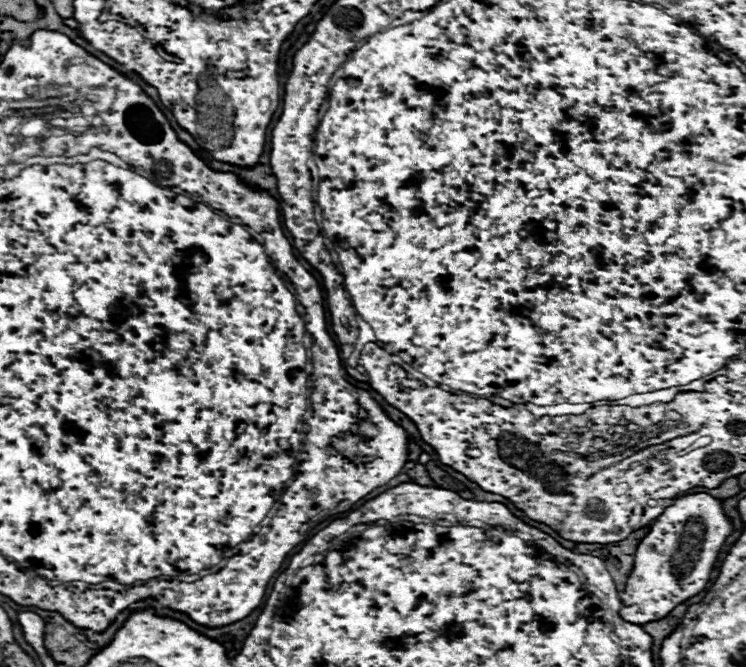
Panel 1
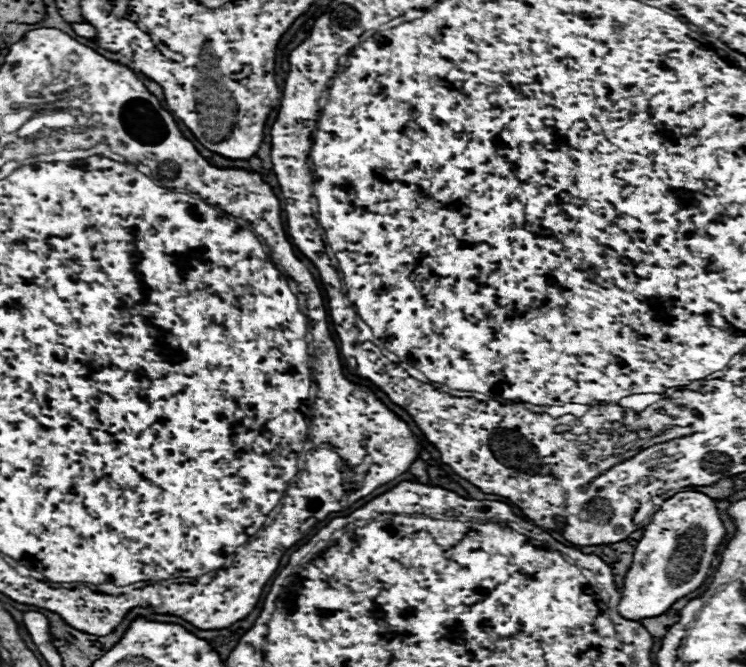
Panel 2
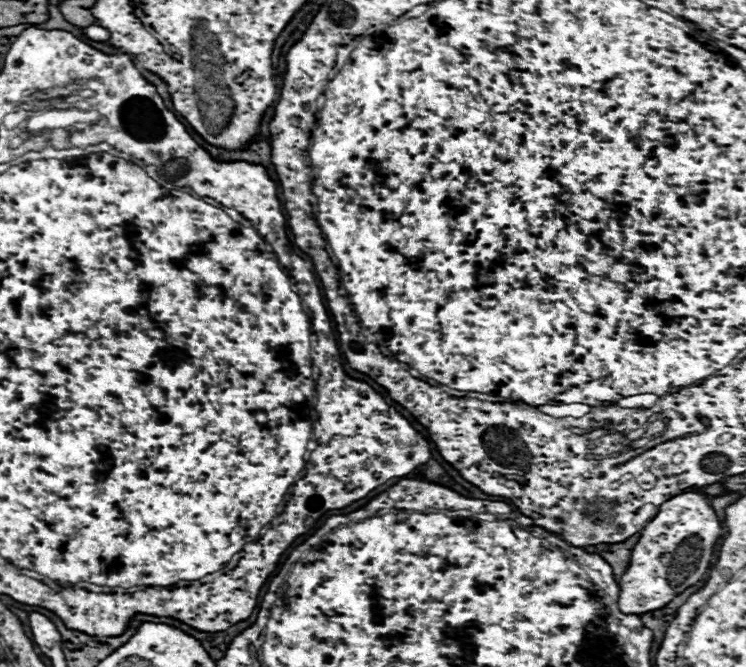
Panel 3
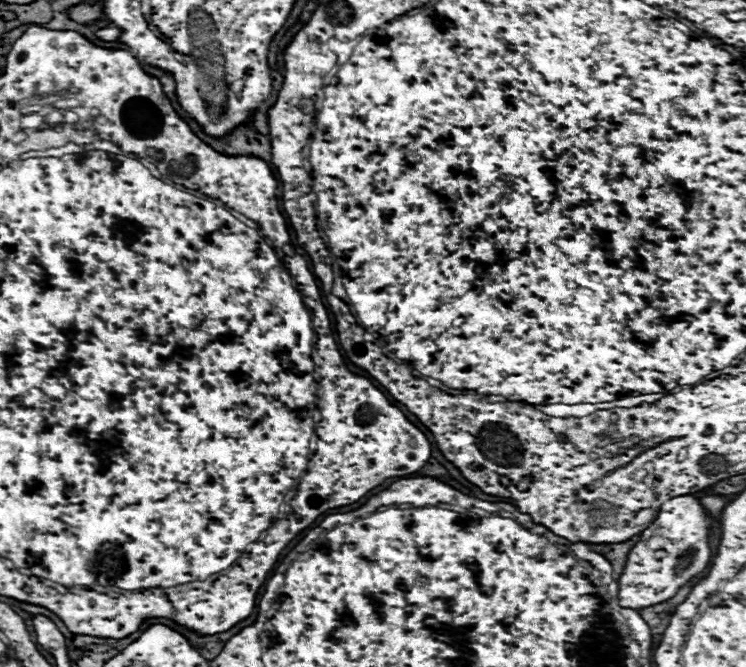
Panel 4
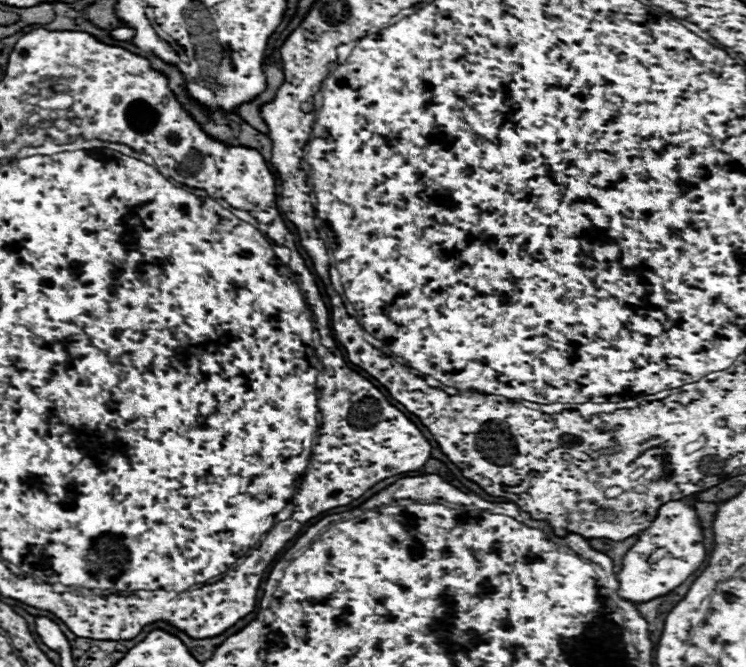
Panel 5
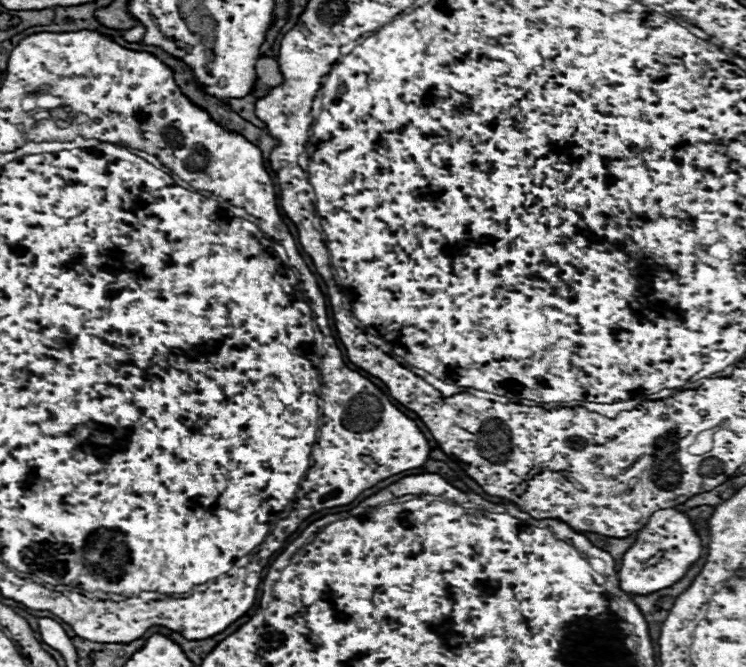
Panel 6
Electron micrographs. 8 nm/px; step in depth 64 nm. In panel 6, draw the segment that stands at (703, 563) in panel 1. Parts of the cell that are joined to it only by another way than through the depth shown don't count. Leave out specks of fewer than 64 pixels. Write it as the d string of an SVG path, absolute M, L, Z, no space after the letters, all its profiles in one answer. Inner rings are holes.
M676 508L658 510L636 536L636 542L626 550L620 566L620 588L628 594L650 594L678 582L686 570L700 558L702 544L694 532L690 518Z

